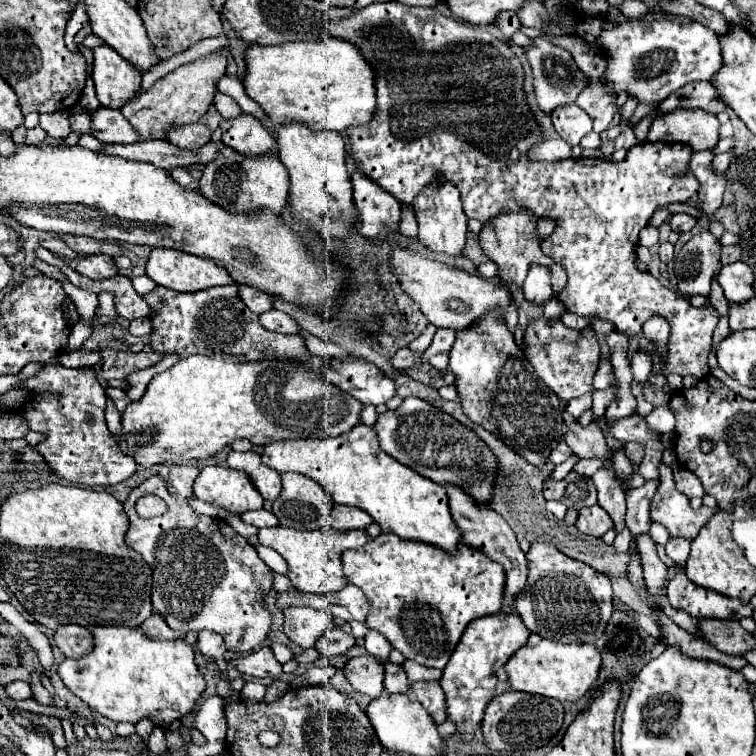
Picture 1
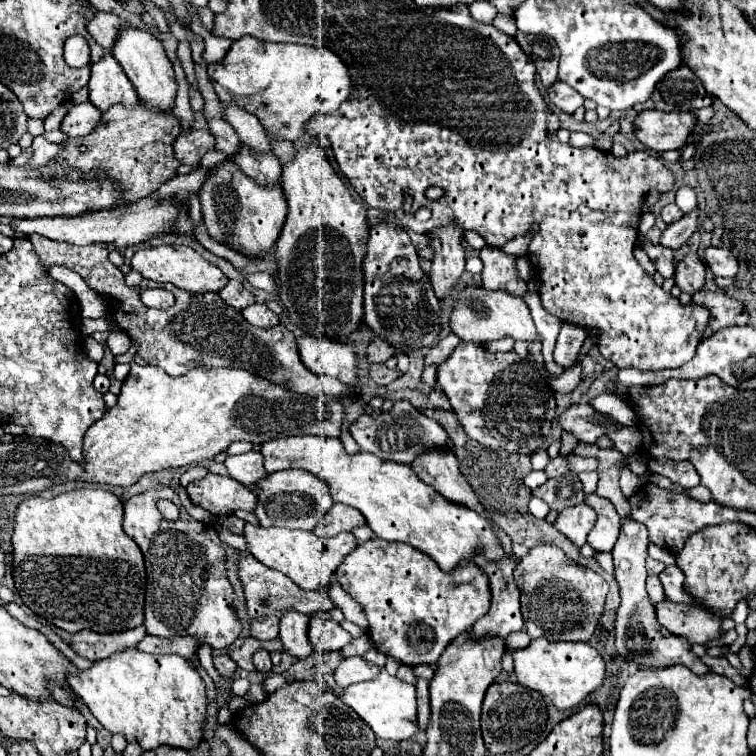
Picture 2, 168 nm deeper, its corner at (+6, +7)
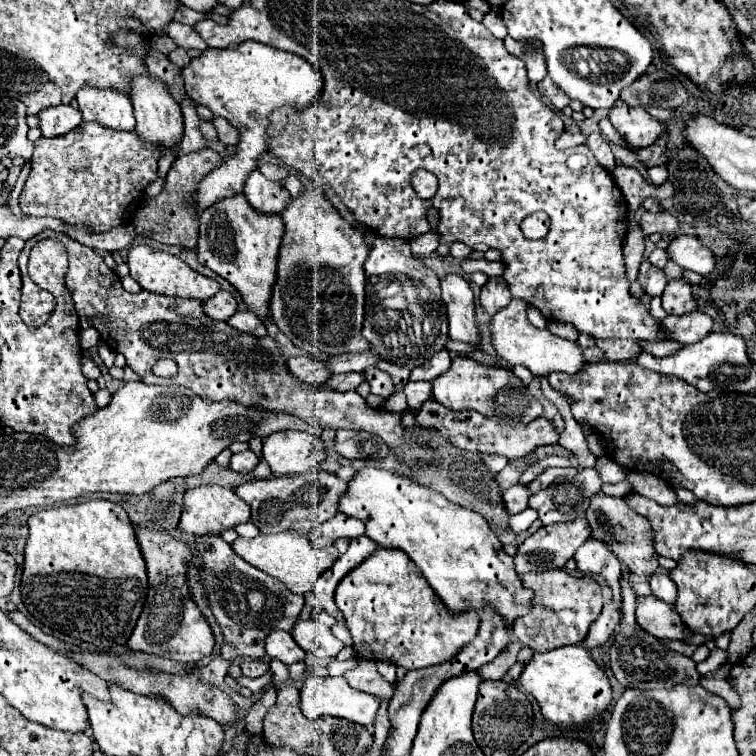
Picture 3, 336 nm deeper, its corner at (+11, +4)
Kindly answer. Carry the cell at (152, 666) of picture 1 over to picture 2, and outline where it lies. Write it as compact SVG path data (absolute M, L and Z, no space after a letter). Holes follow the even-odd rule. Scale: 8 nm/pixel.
M130 647L96 661L80 675L70 675L68 683L106 731L122 735L128 743L136 741L144 751L162 745L190 751L204 739L204 681L180 655L150 655Z

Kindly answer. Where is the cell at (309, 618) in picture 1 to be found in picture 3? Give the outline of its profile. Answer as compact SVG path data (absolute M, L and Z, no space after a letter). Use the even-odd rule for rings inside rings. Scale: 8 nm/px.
M273 630L265 640L265 650L271 658L281 660L283 664L301 662L305 658L303 648L299 648L297 642L293 642L293 636L285 630Z

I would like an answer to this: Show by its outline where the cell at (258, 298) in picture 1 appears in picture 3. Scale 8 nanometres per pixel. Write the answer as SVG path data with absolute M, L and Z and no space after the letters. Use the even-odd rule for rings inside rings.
M221 290L217 296L203 302L203 310L213 320L229 320L237 312L237 302L231 292Z

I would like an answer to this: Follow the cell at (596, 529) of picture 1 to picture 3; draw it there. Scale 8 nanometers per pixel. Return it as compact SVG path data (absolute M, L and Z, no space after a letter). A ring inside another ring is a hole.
M577 516L573 522L559 522L539 528L535 534L525 538L525 542L519 546L515 556L515 570L529 572L529 570L543 570L543 568L561 568L569 558L573 558L575 550L591 536L591 526L585 516Z

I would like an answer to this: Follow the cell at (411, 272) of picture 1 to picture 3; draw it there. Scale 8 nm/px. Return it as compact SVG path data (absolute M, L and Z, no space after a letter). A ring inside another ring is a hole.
M513 298L511 304L505 306L505 310L499 310L497 314L491 316L489 330L491 330L491 344L495 352L509 364L527 366L537 376L549 376L549 372L567 372L567 374L579 372L583 364L581 348L575 342L551 334L547 328L539 330L531 326L525 316L525 310L527 310L527 302Z

